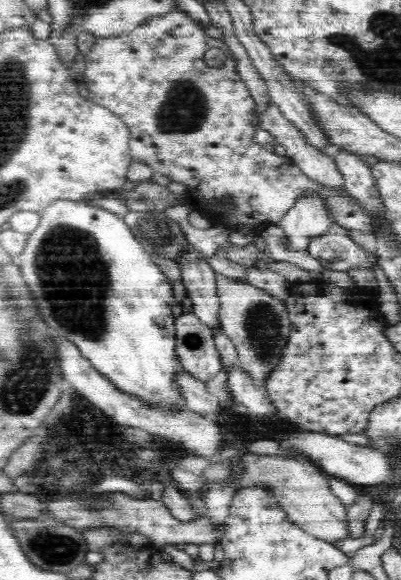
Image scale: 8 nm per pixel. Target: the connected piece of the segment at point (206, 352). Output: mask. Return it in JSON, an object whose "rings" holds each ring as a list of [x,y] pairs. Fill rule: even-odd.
{"rings":[[[193,313],[179,315],[174,321],[175,353],[180,365],[199,379],[213,377],[223,369],[212,329]]]}

